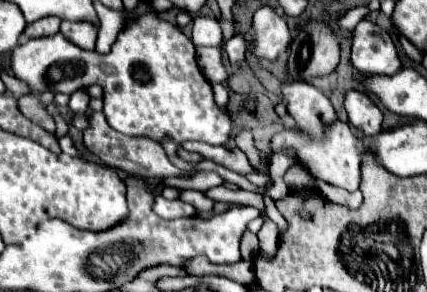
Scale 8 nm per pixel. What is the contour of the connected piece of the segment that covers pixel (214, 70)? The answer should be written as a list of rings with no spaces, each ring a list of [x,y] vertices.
[[[196,47],[195,57],[198,66],[210,83],[224,83],[228,79],[218,47]]]

